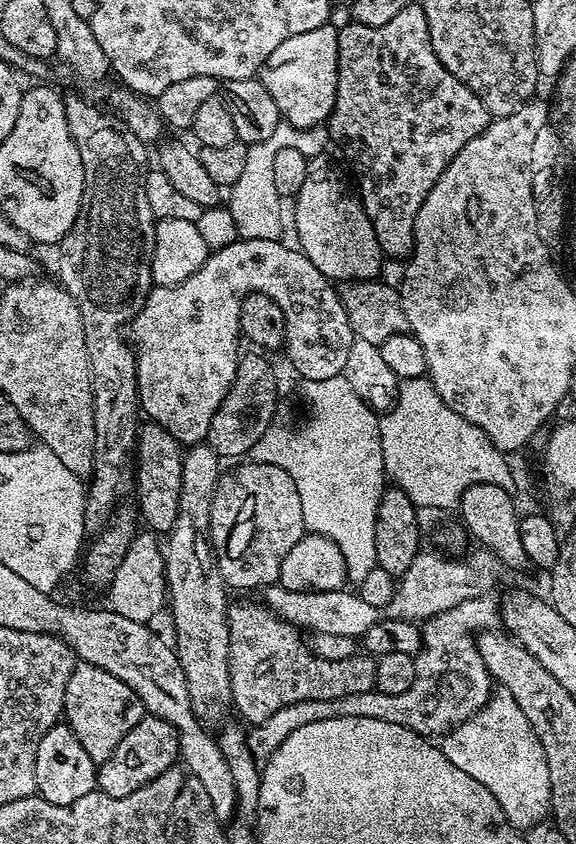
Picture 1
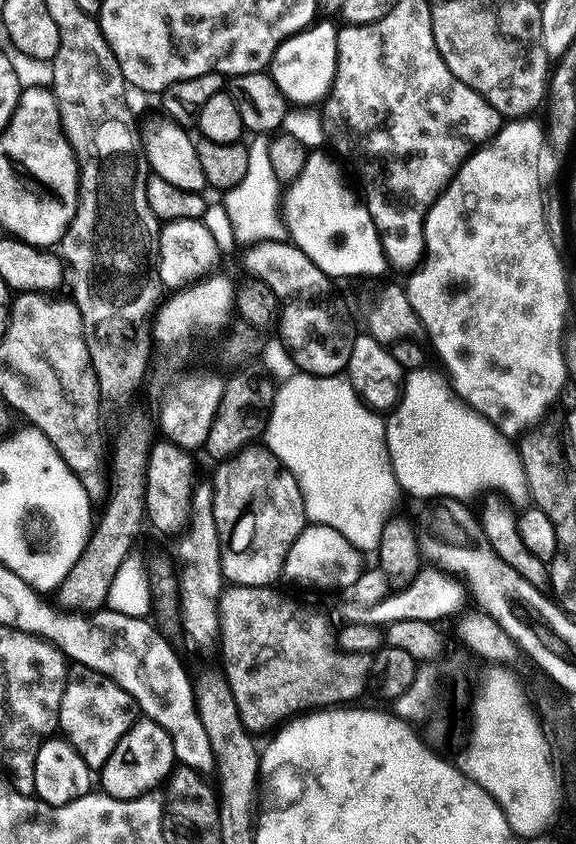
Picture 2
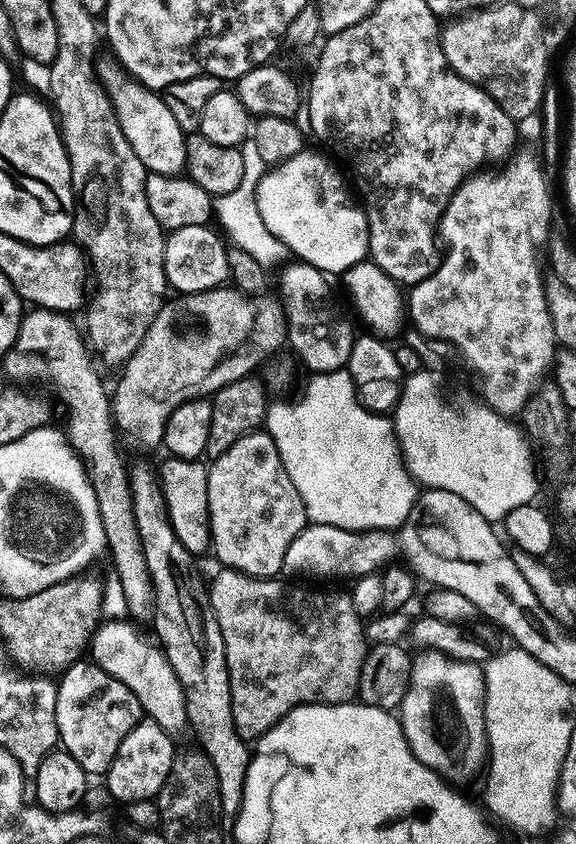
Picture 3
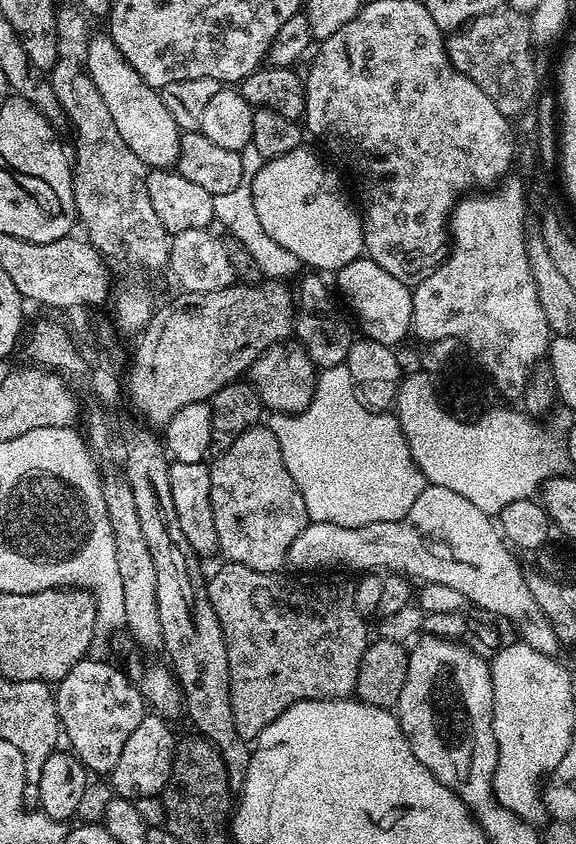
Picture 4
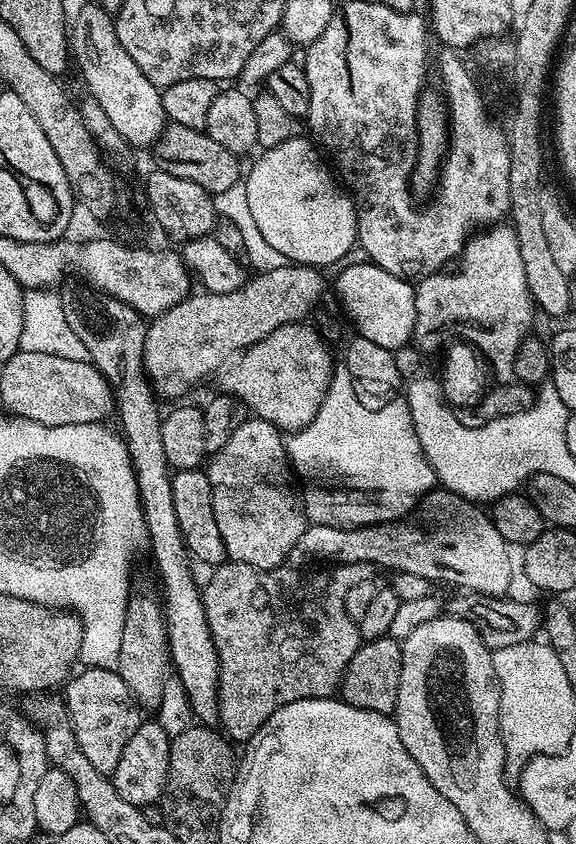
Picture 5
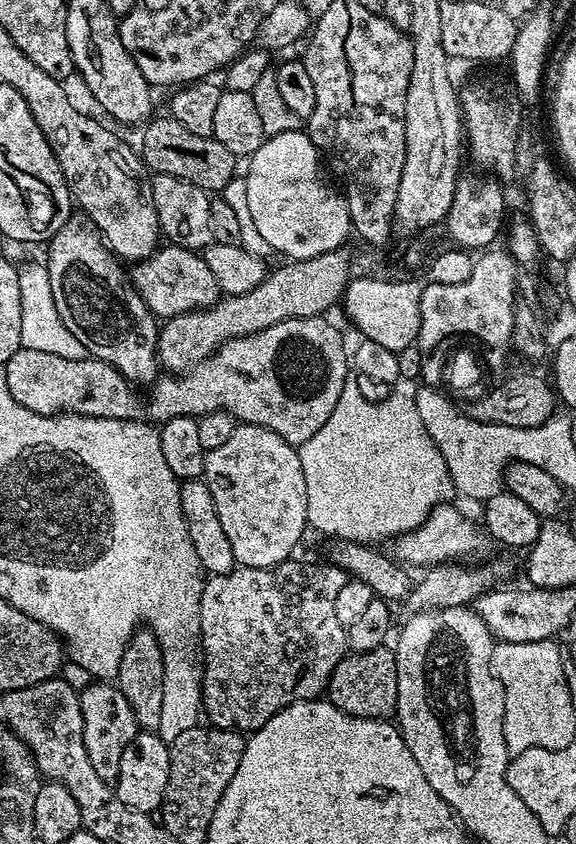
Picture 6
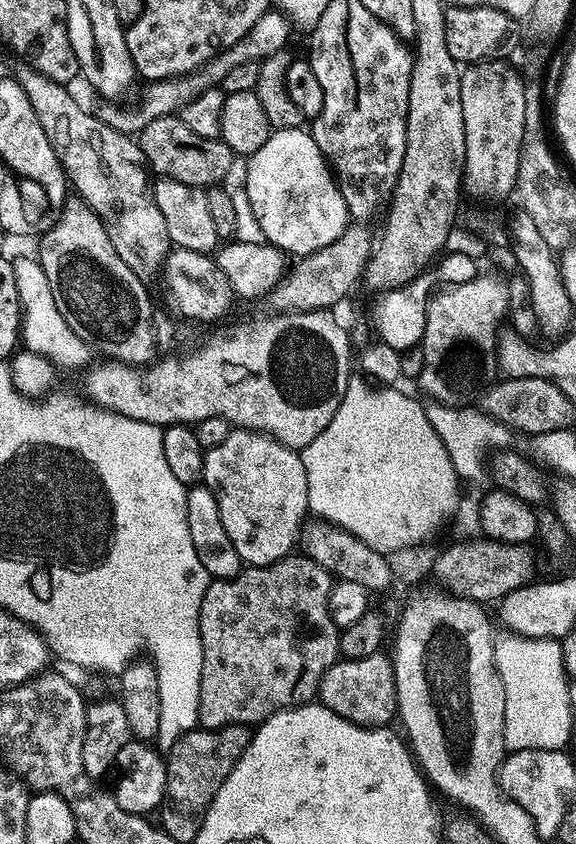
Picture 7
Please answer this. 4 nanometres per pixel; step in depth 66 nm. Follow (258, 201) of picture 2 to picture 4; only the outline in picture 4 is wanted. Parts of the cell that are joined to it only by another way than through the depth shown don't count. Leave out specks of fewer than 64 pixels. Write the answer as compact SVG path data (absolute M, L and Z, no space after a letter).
M252 143L247 144L240 151L244 171L242 182L238 182L238 186L234 186L234 190L230 190L230 194L218 194L212 197L216 215L215 223L221 224L227 235L233 236L238 242L242 242L242 246L246 246L246 250L250 250L254 262L258 262L261 273L267 279L283 281L288 278L284 276L292 276L296 271L301 271L302 265L297 256L290 254L290 250L286 250L286 246L278 246L278 242L274 242L274 238L270 238L270 234L266 234L266 230L262 230L262 222L258 222L258 214L254 210L254 198L252 197L252 179L265 160L262 157L256 160L257 152L258 150Z

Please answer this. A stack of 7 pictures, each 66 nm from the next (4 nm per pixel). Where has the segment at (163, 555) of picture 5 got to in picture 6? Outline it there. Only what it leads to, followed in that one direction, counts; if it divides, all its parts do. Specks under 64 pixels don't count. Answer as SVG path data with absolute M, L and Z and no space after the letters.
M87 218L67 220L62 230L47 241L47 248L50 294L54 294L58 318L66 322L66 330L82 342L91 359L114 366L133 385L151 385L158 375L158 318L146 306L125 265L105 245L95 225Z

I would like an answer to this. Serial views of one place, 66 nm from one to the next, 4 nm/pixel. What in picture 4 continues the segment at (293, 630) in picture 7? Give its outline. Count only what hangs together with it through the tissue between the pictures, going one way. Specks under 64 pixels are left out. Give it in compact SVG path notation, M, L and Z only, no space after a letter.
M227 561L222 564L212 576L207 577L208 601L218 618L218 626L222 630L222 638L226 642L226 658L228 659L228 681L230 682L230 710L234 716L234 730L238 730L240 739L245 742L255 741L257 736L270 726L290 706L307 700L346 700L356 691L356 679L358 678L358 666L366 654L370 643L365 617L358 614L358 610L352 604L349 589L327 588L324 584L299 584L291 575L284 576L281 573L269 573L250 570L249 567Z

